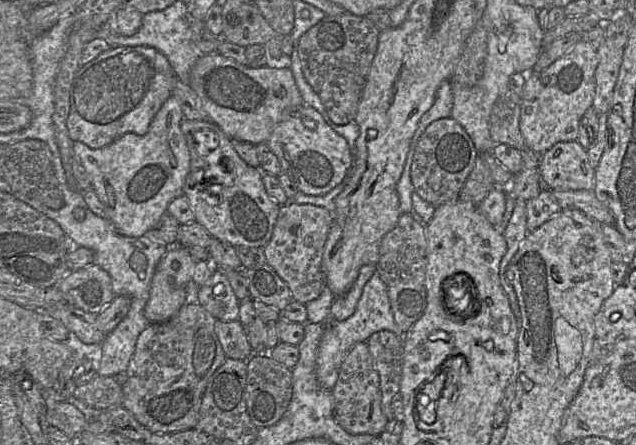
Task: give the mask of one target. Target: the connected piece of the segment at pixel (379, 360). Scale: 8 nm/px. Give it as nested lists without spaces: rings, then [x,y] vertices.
[[[381,330],[373,333],[366,342],[379,374],[381,410],[389,421],[394,420],[392,401],[399,396],[403,341],[393,332]]]

